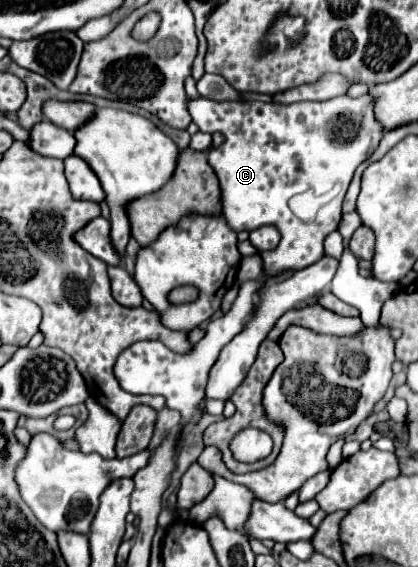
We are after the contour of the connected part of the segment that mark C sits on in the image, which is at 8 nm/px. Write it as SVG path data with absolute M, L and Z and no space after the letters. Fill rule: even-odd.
M337 96L325 102L297 102L297 104L265 104L265 102L213 102L213 100L189 100L189 112L193 122L199 126L201 132L221 132L225 136L225 142L219 148L213 148L209 152L209 164L215 168L217 178L221 182L221 202L223 202L223 214L227 218L227 224L235 232L251 232L263 224L273 224L281 232L281 242L275 250L263 252L263 266L267 276L275 276L281 270L301 270L317 260L323 258L323 240L329 232L337 230L337 224L341 220L341 202L345 198L347 186L353 178L355 168L369 158L369 154L377 148L383 132L381 124L375 124L373 120L373 104L369 96L361 98L349 98L349 96ZM339 184L339 196L335 196L325 208L321 208L319 218L315 222L307 224L299 220L291 208L289 200L301 192L313 190L317 197L330 193Z

